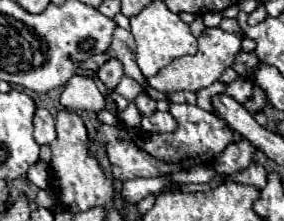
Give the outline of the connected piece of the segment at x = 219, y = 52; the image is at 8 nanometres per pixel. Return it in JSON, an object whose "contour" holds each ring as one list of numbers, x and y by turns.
{"contour":[[205,28,203,34,197,38,199,52,193,56,181,56,173,60,169,66,159,70,155,76,147,78,147,84,159,92,173,92,173,90,191,90,197,92,201,88,211,86,219,76,225,72,225,68,233,66,235,56,241,52,243,34,229,34,221,32,221,28]]}

